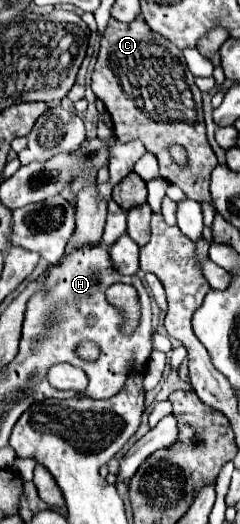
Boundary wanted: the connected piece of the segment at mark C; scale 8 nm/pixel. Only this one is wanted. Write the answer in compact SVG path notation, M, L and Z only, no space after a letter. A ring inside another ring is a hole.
M110 19L92 73L92 91L104 101L122 143L140 139L144 147L156 155L160 175L166 181L178 185L188 199L212 203L210 173L218 165L218 159L206 139L202 93L180 49L174 49L170 41L158 37L144 19L134 19L132 23ZM170 143L180 143L188 149L188 169L178 169L170 159Z

